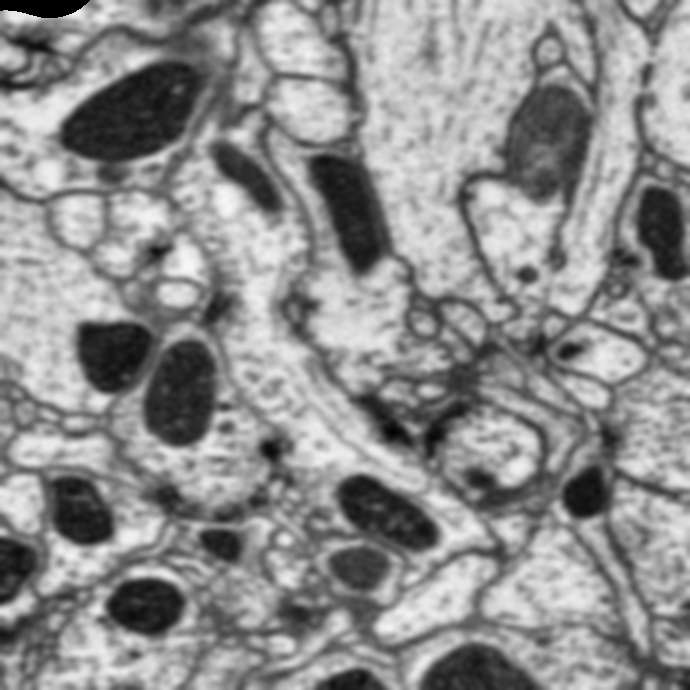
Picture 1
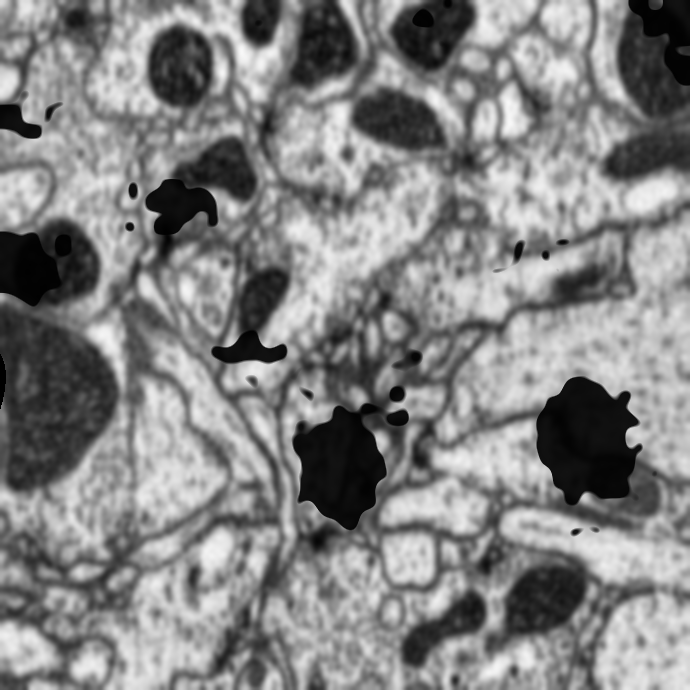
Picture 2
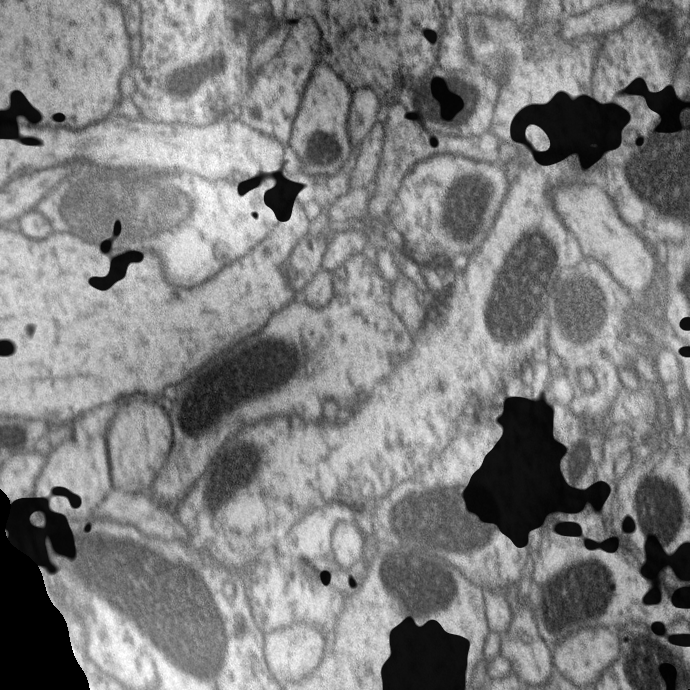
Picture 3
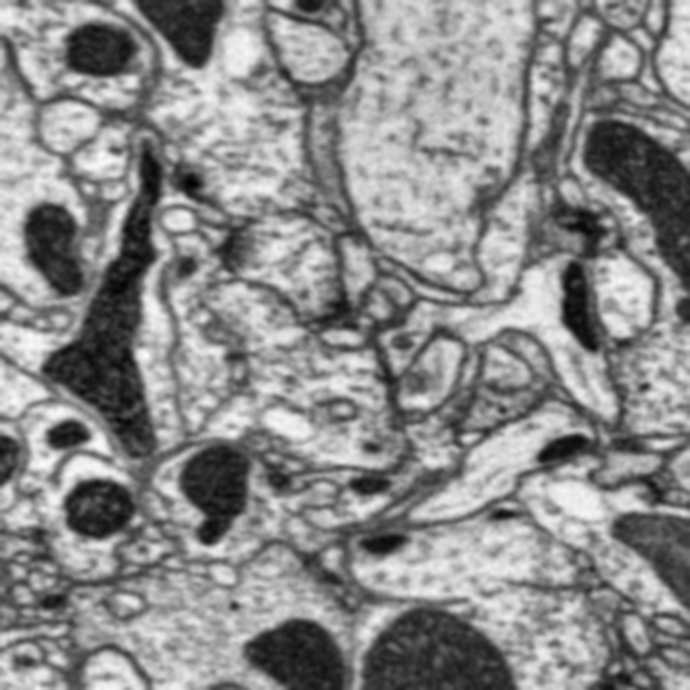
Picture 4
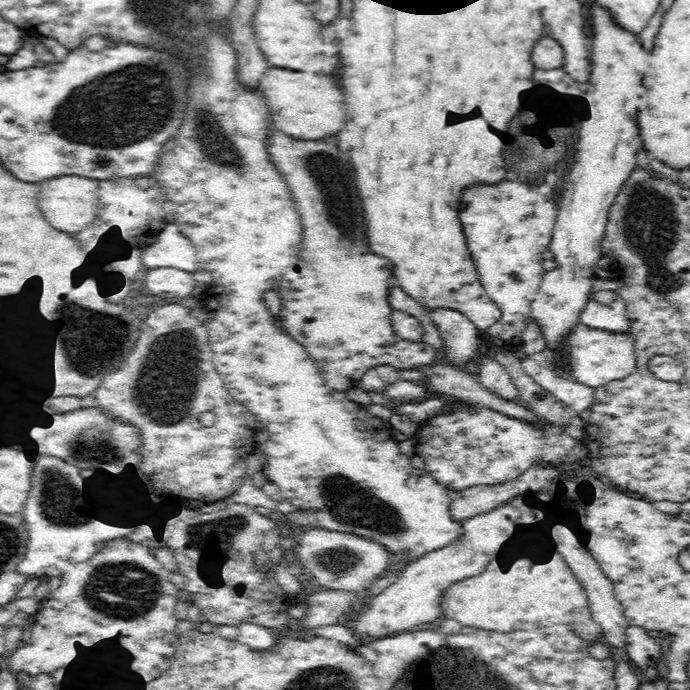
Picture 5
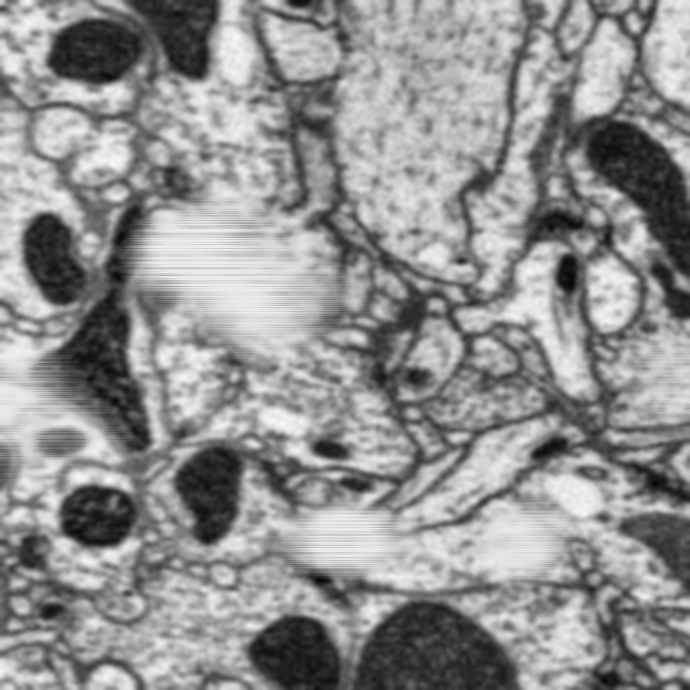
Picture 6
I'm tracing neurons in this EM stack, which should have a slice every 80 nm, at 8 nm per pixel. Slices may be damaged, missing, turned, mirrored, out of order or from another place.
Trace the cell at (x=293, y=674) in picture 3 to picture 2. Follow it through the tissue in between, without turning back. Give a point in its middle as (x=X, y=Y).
(x=566, y=17)

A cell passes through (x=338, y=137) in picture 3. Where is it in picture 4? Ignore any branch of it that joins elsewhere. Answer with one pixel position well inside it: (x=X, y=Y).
(x=623, y=293)

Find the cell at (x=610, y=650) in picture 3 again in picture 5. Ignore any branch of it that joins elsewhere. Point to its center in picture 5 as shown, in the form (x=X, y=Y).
(x=3, y=477)

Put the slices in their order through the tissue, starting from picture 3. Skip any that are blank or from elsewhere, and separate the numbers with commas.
3, 1, 5, 2, 6, 4

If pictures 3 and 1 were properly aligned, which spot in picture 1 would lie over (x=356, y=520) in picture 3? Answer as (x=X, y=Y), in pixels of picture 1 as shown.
(x=189, y=308)

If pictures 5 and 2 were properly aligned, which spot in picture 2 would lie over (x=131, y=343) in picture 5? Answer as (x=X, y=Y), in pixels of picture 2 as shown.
(x=425, y=73)

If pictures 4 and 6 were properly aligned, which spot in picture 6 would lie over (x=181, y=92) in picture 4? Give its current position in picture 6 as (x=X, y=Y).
(x=177, y=95)

